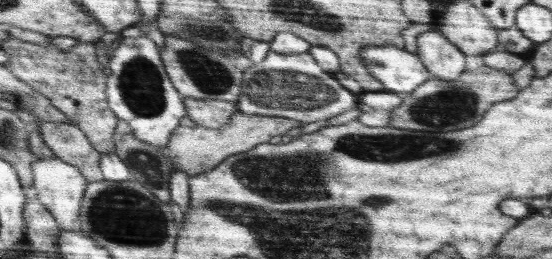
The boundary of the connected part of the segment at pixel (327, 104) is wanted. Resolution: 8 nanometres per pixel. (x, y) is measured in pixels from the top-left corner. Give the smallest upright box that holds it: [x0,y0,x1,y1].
[236,51,359,124]

